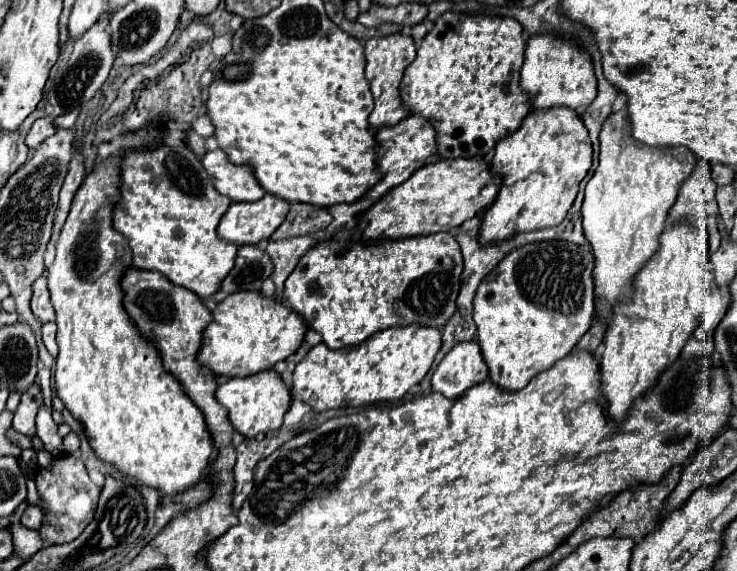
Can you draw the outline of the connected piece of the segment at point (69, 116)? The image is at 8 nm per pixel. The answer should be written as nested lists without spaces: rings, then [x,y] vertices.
[[[76,109],[76,111],[70,111],[70,113],[64,113],[64,115],[56,117],[56,119],[54,119],[56,129],[74,129],[74,123],[76,123],[78,113],[80,113],[80,109]]]

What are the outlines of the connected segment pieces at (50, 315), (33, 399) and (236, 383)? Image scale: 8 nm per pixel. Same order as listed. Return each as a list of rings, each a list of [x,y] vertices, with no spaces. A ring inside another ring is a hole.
[[[40,277],[34,283],[34,295],[32,295],[32,313],[38,321],[48,323],[56,319],[56,313],[50,305],[50,295],[48,295],[48,287],[46,287],[46,277]]]
[[[32,385],[24,395],[14,413],[14,429],[26,437],[36,437],[34,417],[38,413],[38,405],[42,403],[42,391],[38,385]]]
[[[262,371],[248,377],[232,377],[216,391],[218,401],[228,409],[228,417],[238,433],[256,437],[258,433],[276,431],[282,427],[282,417],[290,409],[290,389],[276,371]]]

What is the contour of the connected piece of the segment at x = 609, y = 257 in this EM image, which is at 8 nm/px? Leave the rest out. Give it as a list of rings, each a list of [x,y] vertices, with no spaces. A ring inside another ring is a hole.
[[[626,105],[620,111],[610,113],[604,121],[600,131],[600,163],[592,179],[586,183],[582,203],[584,233],[596,257],[596,297],[604,297],[610,305],[616,305],[620,299],[630,295],[628,291],[632,291],[636,269],[640,269],[656,253],[658,237],[666,227],[666,215],[678,197],[680,185],[698,161],[686,147],[682,147],[682,163],[670,155],[662,155],[658,149],[646,151],[646,147],[638,143],[630,131]],[[668,159],[672,159],[672,177],[664,177],[668,175],[664,169],[670,169]]]

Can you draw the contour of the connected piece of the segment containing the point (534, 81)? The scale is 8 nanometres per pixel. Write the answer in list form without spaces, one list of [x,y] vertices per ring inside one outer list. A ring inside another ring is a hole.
[[[530,37],[520,71],[520,87],[528,93],[534,109],[570,107],[582,113],[596,99],[596,75],[592,55],[578,41],[556,41],[556,37]]]

